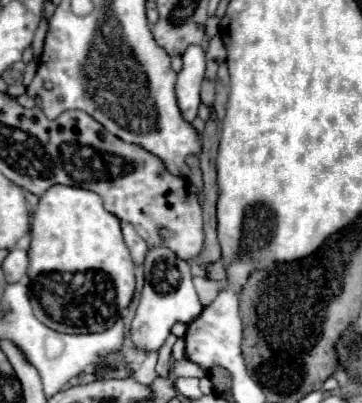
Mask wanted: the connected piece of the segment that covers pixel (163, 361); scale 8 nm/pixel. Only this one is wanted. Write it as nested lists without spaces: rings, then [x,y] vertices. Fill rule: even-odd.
[[[166,343],[162,349],[160,349],[160,357],[158,357],[158,365],[156,365],[156,373],[158,375],[168,375],[168,369],[170,369],[170,353],[172,353],[172,343]]]

